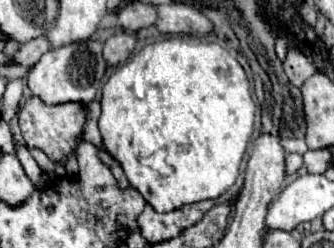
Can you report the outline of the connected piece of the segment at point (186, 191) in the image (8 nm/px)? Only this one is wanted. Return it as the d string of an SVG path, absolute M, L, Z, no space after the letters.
M172 36L170 40L160 40L154 44L148 44L108 78L108 82L102 88L100 104L102 104L102 116L98 120L98 126L100 126L100 134L104 140L106 152L114 160L120 162L130 186L136 188L156 212L172 212L186 204L194 204L194 202L202 202L202 200L218 200L236 182L236 178L240 174L242 156L246 152L248 140L252 138L252 130L254 130L252 128L254 126L254 102L252 102L250 82L246 78L244 68L238 64L238 60L226 48L222 48L214 42L194 38L194 36Z

